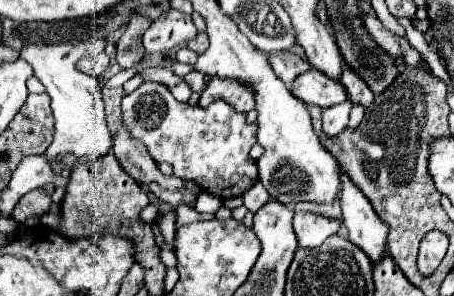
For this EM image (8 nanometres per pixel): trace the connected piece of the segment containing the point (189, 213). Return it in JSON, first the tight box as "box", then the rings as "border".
{"box":[176,203,215,229],"border":[[[183,203],[177,206],[176,215],[176,229],[192,222],[215,219],[215,215],[209,213],[200,214],[194,208],[191,208]]]}

